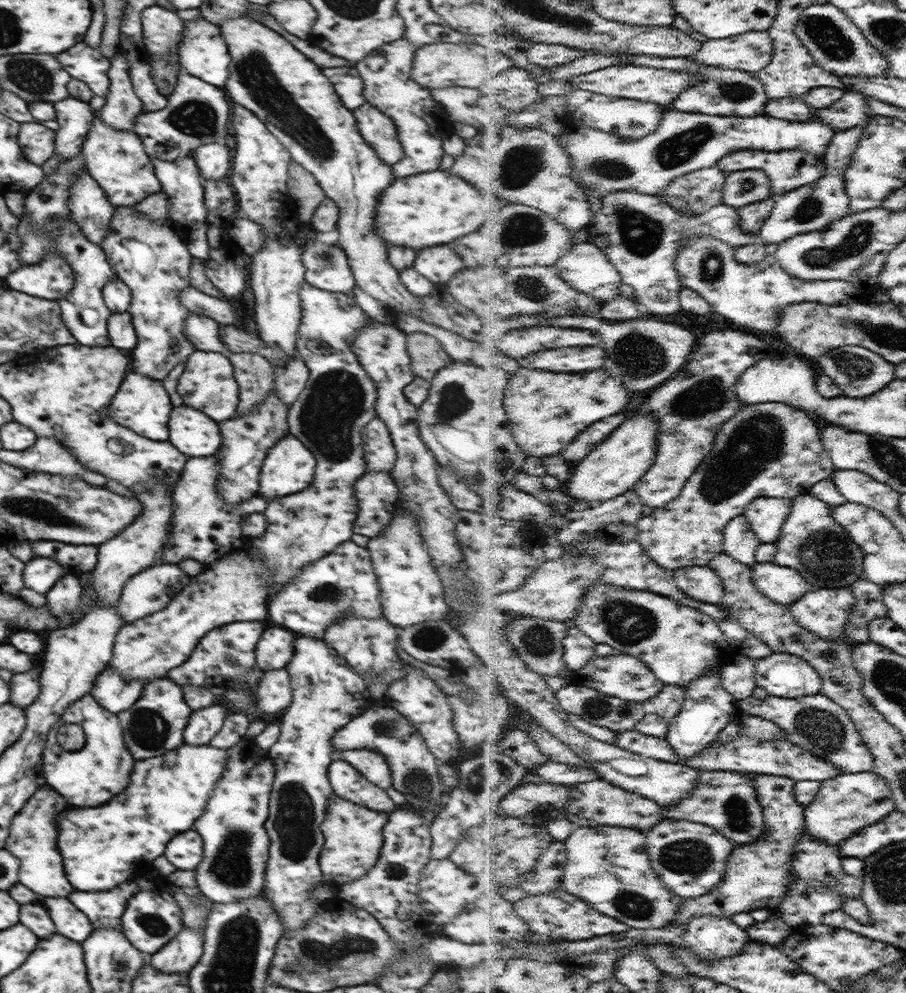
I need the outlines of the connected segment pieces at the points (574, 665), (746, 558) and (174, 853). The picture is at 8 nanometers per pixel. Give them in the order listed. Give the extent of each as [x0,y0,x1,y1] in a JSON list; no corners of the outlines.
[[565,627,599,672],[725,515,763,567],[163,828,204,871]]

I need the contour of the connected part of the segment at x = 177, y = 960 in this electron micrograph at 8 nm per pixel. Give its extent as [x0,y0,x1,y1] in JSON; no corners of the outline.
[151,926,204,974]

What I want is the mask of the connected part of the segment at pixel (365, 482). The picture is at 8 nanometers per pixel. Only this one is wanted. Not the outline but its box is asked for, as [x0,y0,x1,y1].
[353,472,396,539]

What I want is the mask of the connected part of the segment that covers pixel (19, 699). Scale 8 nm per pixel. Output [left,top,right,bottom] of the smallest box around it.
[9,662,42,709]

